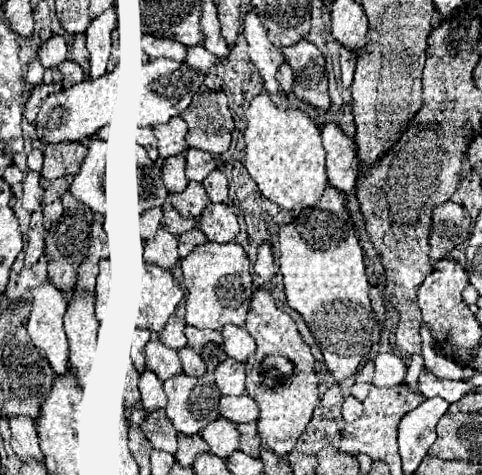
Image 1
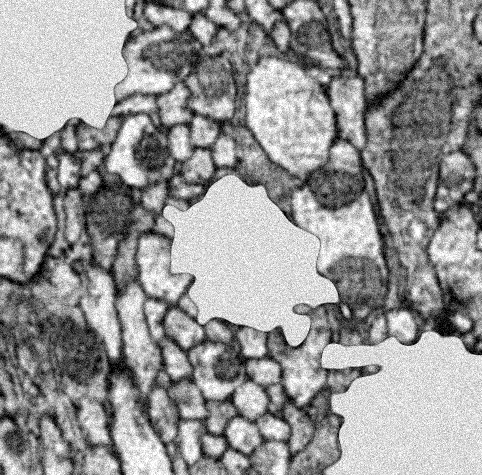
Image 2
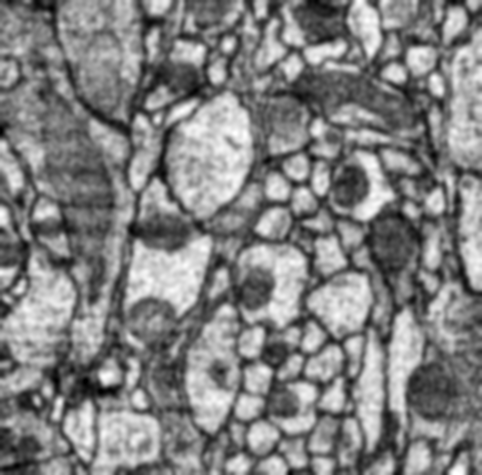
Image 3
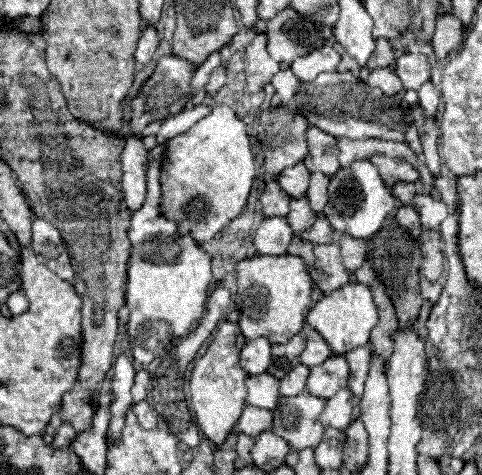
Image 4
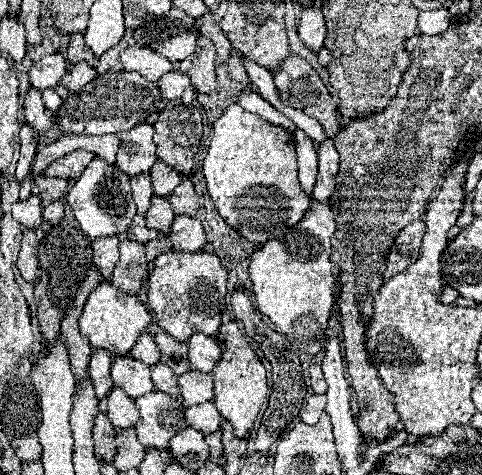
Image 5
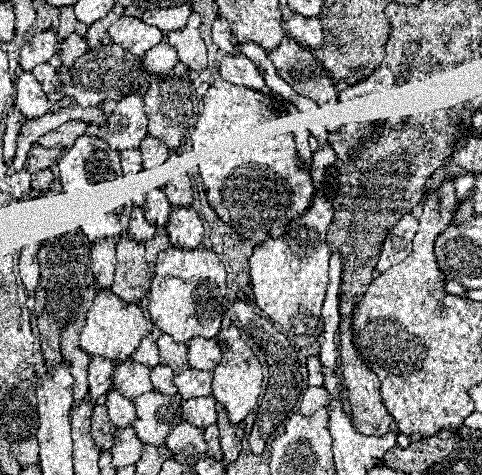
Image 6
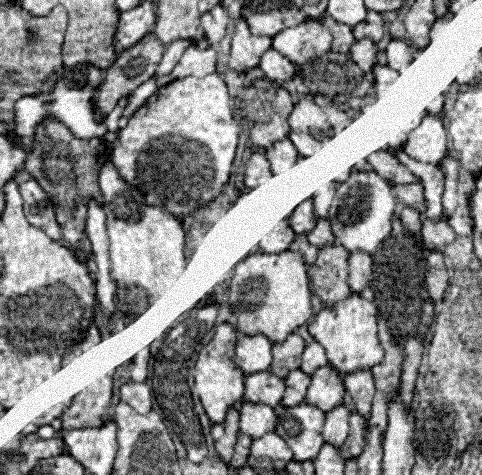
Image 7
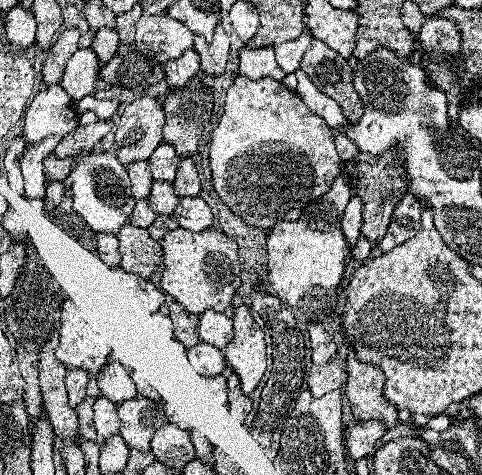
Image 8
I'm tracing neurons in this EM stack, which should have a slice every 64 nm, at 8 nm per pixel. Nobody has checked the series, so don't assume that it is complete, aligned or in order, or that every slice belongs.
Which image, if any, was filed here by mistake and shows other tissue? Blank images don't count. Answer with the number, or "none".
none

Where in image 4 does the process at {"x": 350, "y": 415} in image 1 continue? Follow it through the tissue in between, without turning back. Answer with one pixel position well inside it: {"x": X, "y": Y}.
{"x": 146, "y": 418}

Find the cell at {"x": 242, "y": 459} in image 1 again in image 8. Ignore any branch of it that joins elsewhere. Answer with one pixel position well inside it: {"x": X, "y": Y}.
{"x": 199, "y": 474}

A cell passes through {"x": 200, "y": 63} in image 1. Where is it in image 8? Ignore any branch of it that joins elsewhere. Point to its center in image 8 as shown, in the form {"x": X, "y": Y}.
{"x": 186, "y": 69}

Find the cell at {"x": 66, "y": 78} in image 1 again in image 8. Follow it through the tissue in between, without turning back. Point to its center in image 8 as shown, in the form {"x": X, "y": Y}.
{"x": 106, "y": 41}

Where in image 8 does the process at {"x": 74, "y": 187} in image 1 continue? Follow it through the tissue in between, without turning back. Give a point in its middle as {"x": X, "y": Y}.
{"x": 102, "y": 198}

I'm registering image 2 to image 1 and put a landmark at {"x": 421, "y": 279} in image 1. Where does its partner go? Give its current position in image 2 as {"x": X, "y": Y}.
{"x": 431, "y": 232}

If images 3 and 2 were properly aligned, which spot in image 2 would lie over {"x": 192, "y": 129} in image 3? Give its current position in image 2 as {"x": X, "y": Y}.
{"x": 307, "y": 90}

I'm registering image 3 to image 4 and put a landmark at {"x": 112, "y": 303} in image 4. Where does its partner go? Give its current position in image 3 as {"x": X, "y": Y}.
{"x": 109, "y": 283}

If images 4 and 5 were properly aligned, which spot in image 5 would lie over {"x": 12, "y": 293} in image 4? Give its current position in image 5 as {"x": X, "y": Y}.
{"x": 446, "y": 291}

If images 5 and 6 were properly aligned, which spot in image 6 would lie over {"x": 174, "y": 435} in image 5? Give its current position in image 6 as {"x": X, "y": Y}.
{"x": 170, "y": 430}

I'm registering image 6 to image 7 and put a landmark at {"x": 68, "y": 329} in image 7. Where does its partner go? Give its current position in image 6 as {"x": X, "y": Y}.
{"x": 369, "y": 354}

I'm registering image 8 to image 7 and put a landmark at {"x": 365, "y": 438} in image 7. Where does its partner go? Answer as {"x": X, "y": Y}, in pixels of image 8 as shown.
{"x": 75, "y": 426}

